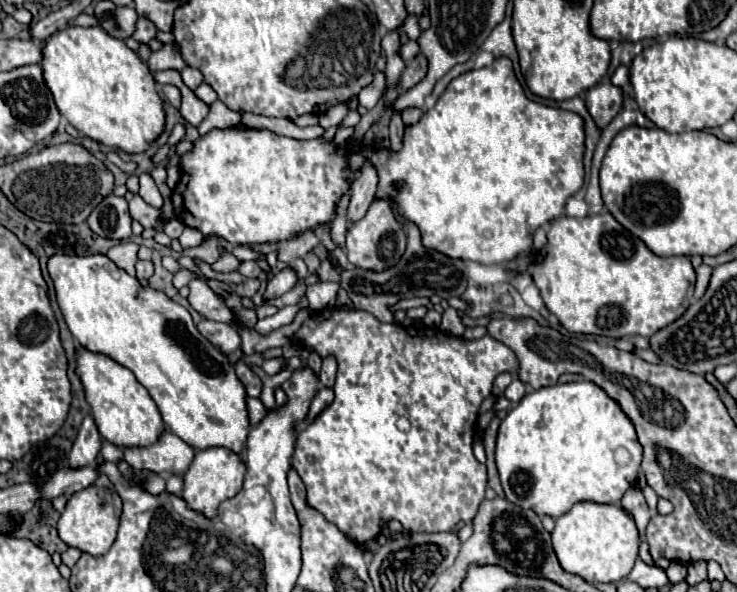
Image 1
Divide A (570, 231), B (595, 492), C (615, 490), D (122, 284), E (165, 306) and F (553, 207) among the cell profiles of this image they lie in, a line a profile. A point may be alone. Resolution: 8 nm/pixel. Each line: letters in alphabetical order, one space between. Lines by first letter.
A
B C
D E
F

